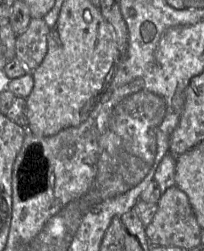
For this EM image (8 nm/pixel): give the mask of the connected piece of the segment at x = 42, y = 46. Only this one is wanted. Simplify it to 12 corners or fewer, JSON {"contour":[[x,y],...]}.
{"contour":[[31,18],[16,38],[16,57],[28,71],[43,61],[50,27]]}

